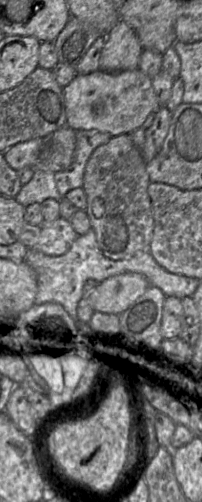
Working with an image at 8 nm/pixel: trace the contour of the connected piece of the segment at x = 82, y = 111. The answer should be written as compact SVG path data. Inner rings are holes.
M139 68L116 73L101 69L78 75L63 88L67 126L73 130L97 130L113 137L130 134L140 128L151 113L160 108L152 86L152 78Z

